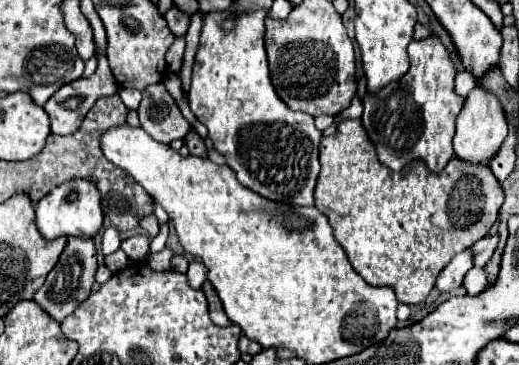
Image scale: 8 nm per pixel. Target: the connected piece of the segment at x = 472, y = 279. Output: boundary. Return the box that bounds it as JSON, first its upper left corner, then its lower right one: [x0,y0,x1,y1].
[463,268,489,296]

